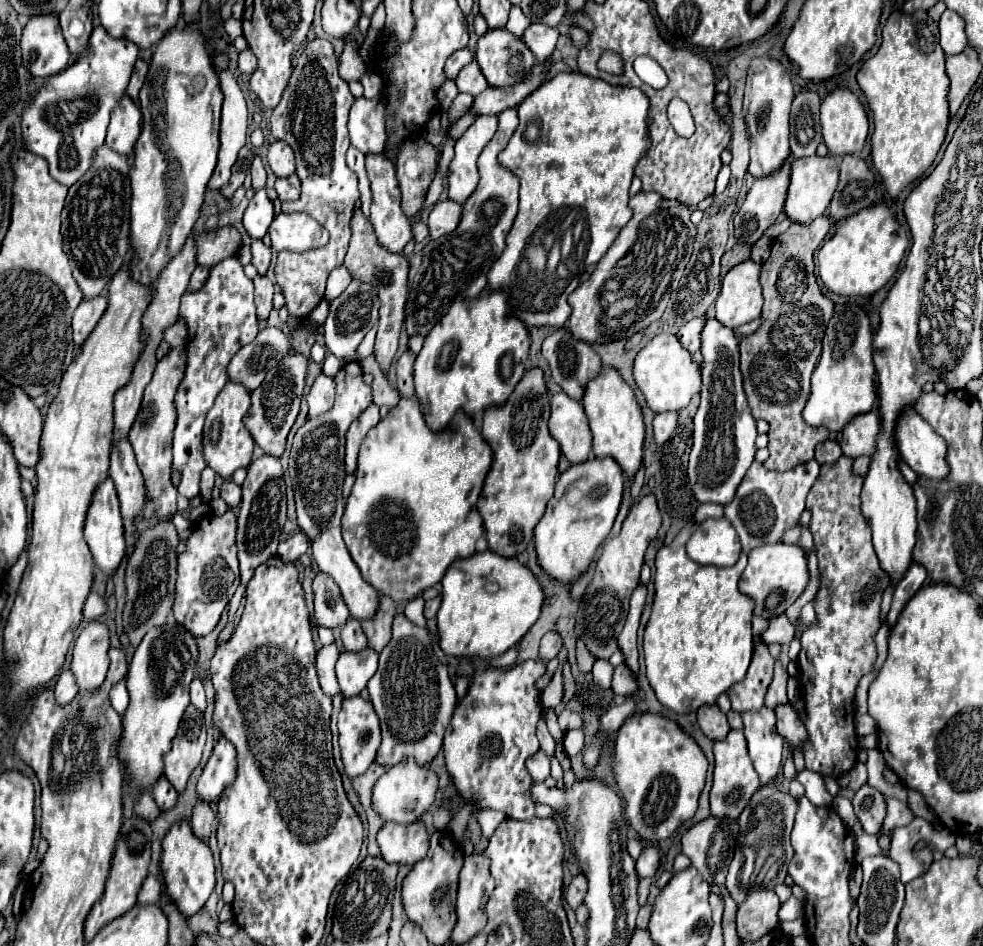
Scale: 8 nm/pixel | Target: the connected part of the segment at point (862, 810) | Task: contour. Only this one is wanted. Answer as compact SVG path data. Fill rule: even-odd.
M863 784L853 796L855 814L867 834L877 834L885 818L885 796L869 784Z

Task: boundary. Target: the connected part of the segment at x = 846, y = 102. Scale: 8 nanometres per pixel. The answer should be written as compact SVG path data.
M835 88L821 104L823 140L831 154L845 156L863 150L869 132L865 108L847 88Z

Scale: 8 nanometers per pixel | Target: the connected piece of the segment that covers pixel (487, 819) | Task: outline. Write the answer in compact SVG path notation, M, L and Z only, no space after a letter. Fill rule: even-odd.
M477 810L477 812L475 812L475 818L477 818L477 822L479 822L485 838L493 836L495 828L497 828L503 820L507 820L507 816L505 816L503 812L493 812L493 810L481 810L481 812Z

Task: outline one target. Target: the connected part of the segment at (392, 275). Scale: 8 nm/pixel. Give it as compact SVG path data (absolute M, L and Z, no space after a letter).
M359 208L353 212L351 230L353 230L353 238L349 242L349 250L347 250L343 266L349 270L351 278L369 282L377 288L381 308L379 308L379 328L377 328L377 338L375 338L375 356L377 356L383 372L387 372L391 360L395 358L397 340L399 340L399 332L401 332L401 324L403 324L409 260L403 254L391 254L389 250L383 250L383 246L379 246L379 240L375 238L375 230L373 230L369 218Z

